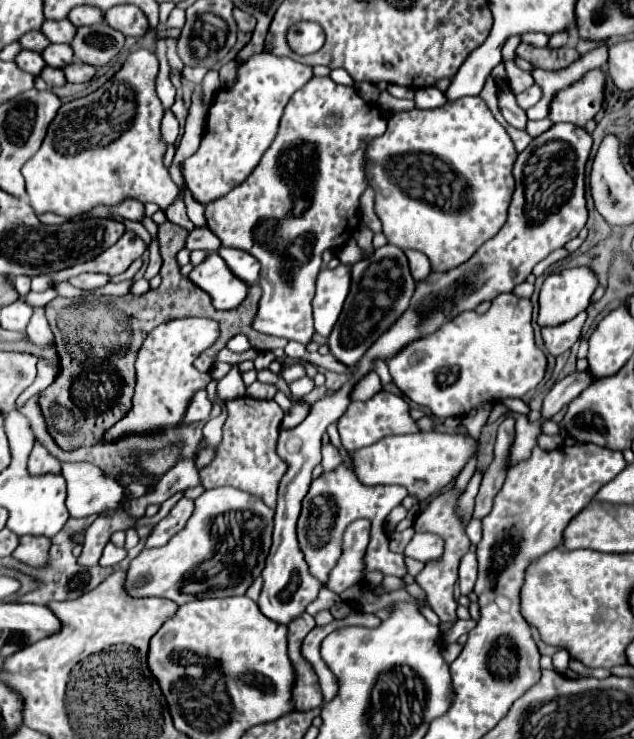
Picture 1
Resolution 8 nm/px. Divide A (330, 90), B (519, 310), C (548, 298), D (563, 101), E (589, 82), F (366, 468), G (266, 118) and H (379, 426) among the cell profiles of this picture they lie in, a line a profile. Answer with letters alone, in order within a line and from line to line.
A
B
C
D E
F
G
H

